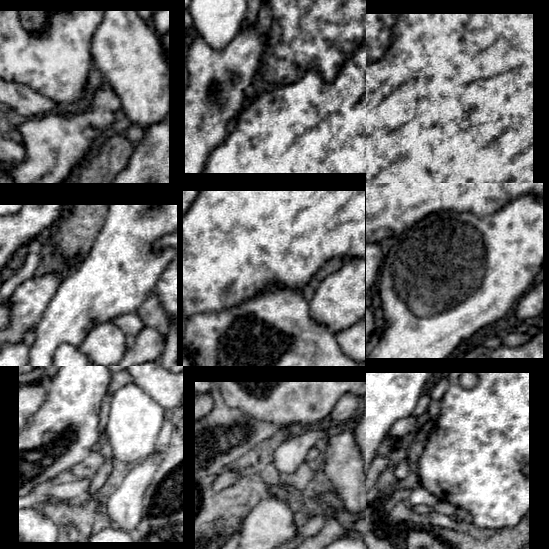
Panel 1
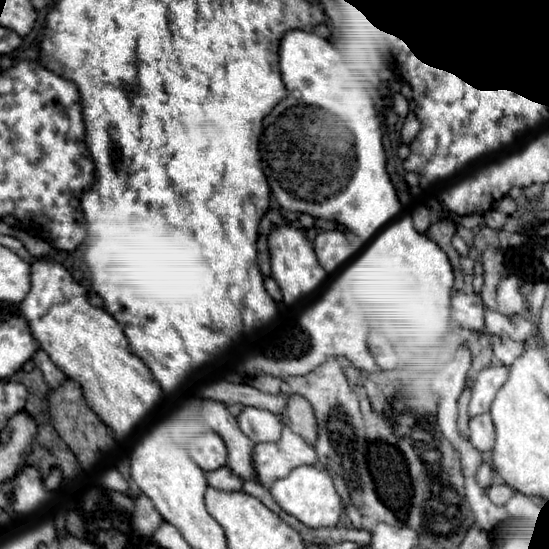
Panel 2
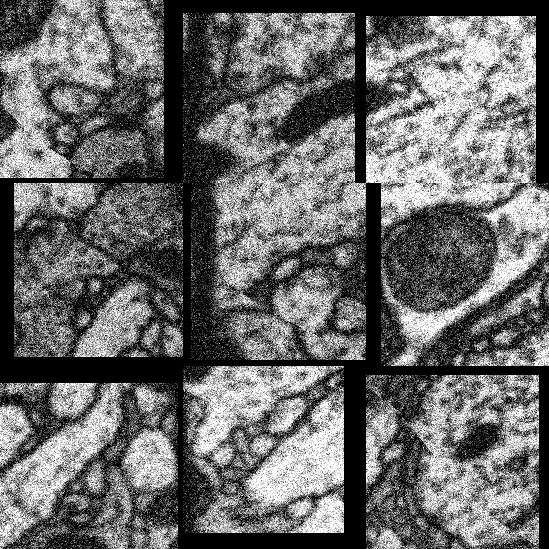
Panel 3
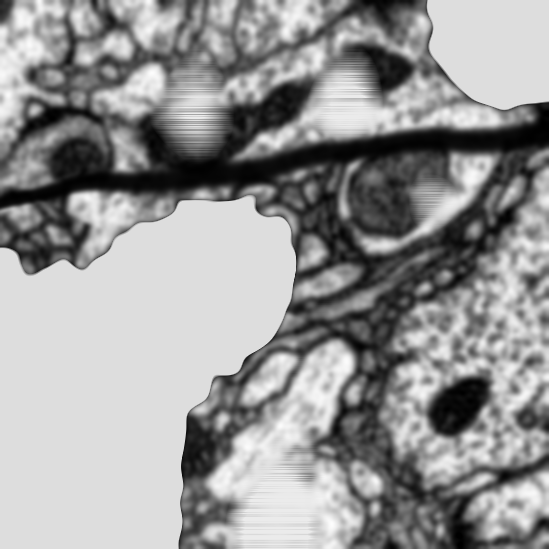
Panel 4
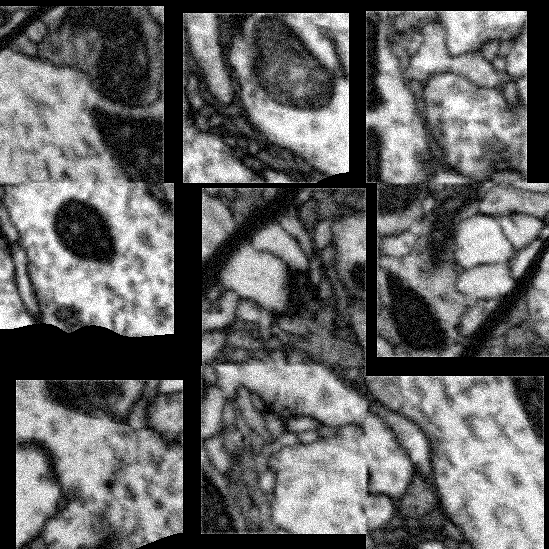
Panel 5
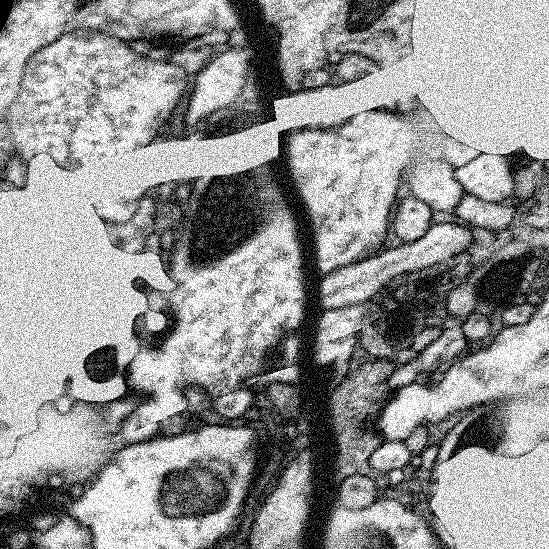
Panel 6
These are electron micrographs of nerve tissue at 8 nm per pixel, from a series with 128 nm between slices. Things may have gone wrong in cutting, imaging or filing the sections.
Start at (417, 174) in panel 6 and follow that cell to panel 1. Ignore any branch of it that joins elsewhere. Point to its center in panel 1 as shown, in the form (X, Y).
(104, 343)

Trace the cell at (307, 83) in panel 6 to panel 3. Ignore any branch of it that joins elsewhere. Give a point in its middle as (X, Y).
(166, 305)

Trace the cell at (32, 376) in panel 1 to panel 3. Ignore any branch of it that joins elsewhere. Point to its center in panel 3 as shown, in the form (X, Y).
(7, 429)

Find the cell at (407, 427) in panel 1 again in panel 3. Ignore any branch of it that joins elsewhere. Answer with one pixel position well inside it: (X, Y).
(396, 452)

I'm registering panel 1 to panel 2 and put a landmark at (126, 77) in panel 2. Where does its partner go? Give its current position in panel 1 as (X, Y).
(425, 94)

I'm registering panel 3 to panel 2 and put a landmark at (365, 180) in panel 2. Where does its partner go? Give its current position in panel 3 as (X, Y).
(437, 324)

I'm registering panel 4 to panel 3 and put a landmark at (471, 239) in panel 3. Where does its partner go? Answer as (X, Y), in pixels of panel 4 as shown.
(422, 169)

